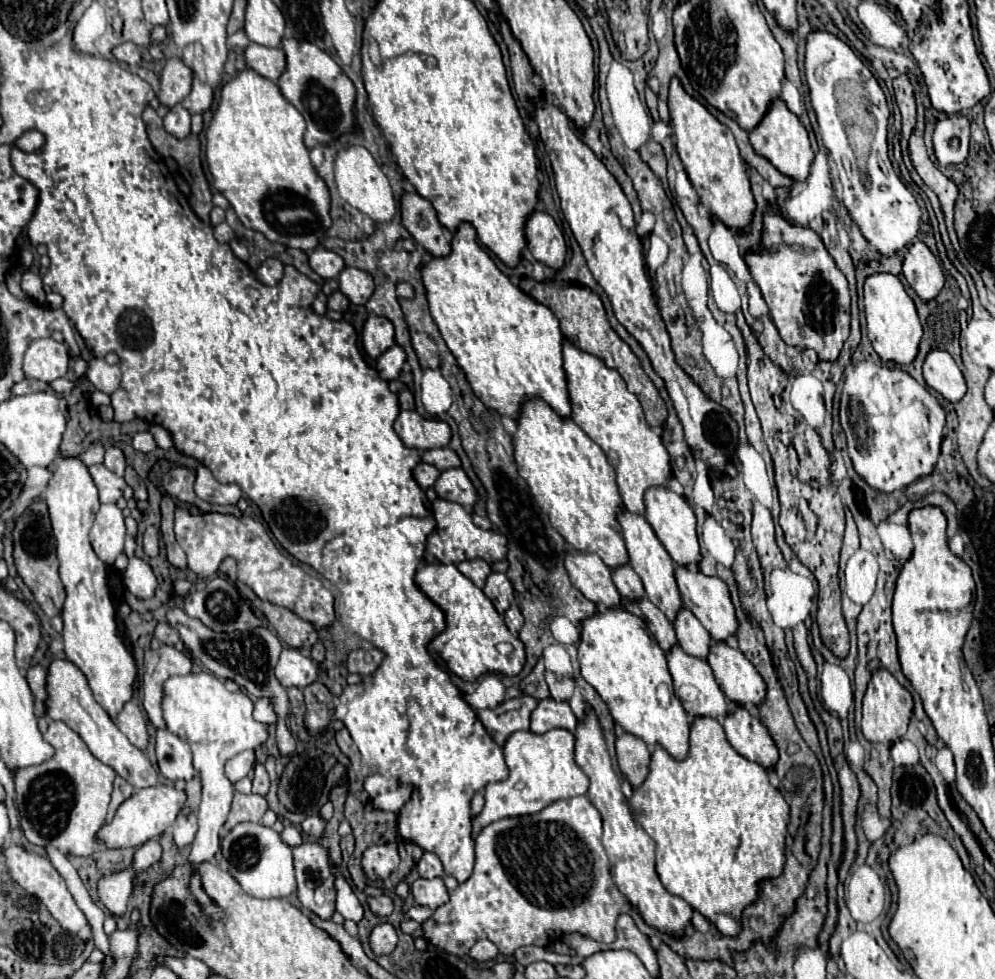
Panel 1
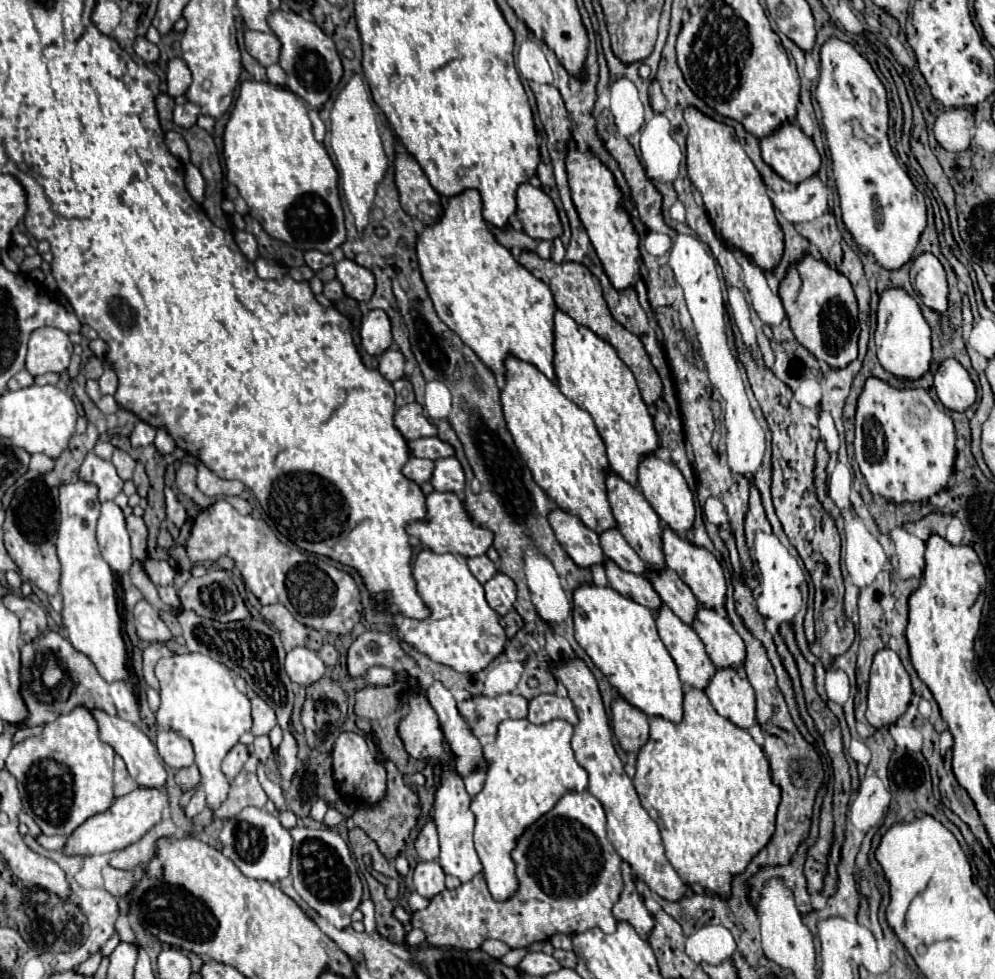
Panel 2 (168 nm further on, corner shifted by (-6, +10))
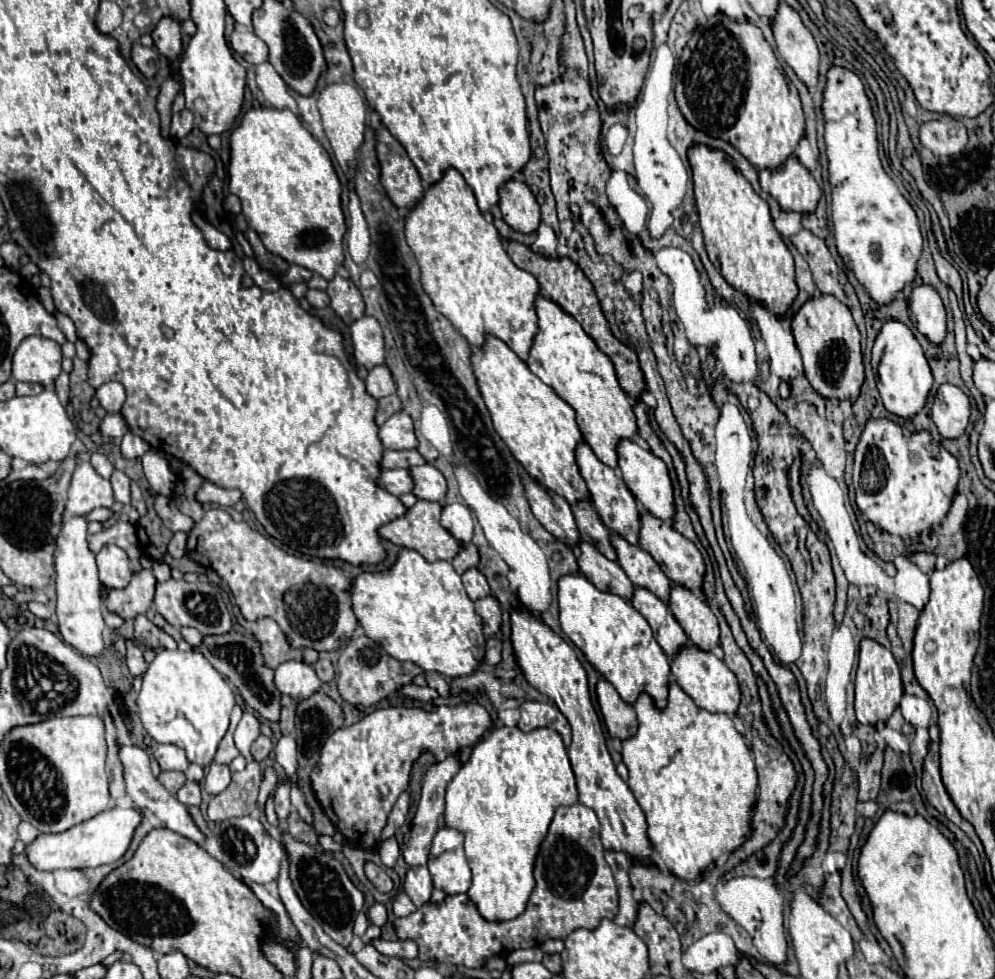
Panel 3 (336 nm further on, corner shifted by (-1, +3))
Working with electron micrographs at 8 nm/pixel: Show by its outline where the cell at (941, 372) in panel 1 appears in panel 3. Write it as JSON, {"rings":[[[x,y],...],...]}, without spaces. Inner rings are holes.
{"rings":[[[941,385],[933,403],[933,421],[943,439],[959,439],[969,423],[969,399],[955,385]]]}

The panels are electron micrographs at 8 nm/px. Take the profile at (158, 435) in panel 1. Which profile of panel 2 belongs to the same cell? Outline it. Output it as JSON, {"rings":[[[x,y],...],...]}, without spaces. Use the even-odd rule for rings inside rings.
{"rings":[[[158,428],[158,430],[156,430],[156,440],[154,440],[154,444],[156,444],[156,448],[158,448],[162,454],[168,454],[168,452],[174,450],[174,440],[172,440],[172,436],[170,436],[164,428]]]}

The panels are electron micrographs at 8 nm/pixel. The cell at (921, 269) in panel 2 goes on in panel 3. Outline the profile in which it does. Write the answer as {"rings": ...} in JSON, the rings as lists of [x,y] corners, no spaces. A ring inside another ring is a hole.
{"rings":[[[919,285],[909,297],[909,311],[913,325],[923,333],[931,343],[941,345],[947,335],[945,325],[945,307],[941,297],[931,285]]]}

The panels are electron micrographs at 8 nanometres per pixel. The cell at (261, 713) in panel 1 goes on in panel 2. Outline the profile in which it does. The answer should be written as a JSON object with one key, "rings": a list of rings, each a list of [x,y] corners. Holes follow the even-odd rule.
{"rings":[[[252,698],[252,734],[254,736],[268,736],[268,732],[276,726],[276,714],[274,710],[260,698]]]}

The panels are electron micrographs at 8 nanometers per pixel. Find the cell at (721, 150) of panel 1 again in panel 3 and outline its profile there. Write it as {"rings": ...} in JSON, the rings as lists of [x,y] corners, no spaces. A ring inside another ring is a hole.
{"rings":[[[695,145],[689,149],[693,169],[695,203],[699,209],[705,247],[711,263],[721,271],[725,281],[749,297],[749,301],[765,305],[779,319],[791,309],[799,287],[795,281],[795,265],[787,245],[773,227],[767,203],[753,191],[751,183],[727,161],[725,153]]]}

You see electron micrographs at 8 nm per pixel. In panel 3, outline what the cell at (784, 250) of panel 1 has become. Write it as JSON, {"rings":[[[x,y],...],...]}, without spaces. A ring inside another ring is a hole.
{"rings":[[[827,295],[807,301],[793,319],[793,337],[803,357],[805,377],[819,395],[839,401],[855,401],[859,397],[865,381],[861,339],[851,311],[841,301]]]}

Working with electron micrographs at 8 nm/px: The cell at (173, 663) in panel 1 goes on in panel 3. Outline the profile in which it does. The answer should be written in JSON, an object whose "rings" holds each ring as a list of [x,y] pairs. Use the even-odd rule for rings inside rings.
{"rings":[[[129,639],[125,645],[127,645],[127,667],[129,667],[131,675],[143,675],[147,671],[147,663],[143,659],[143,649],[133,639]]]}

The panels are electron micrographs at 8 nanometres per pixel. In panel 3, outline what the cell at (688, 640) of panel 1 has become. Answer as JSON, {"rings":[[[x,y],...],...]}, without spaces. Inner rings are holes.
{"rings":[[[611,533],[611,545],[617,553],[617,563],[627,573],[631,583],[637,585],[637,587],[649,589],[661,601],[667,603],[667,585],[671,585],[671,581],[659,569],[655,559],[647,551],[643,551],[639,545],[627,543],[617,533]]]}

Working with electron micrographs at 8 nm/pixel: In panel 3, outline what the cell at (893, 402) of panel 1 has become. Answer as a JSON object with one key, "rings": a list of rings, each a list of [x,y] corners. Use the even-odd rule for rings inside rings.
{"rings":[[[869,419],[855,451],[855,503],[877,529],[901,539],[919,541],[925,531],[931,531],[947,515],[957,495],[959,475],[957,459],[933,441],[927,431],[903,439],[901,427],[893,421]]]}

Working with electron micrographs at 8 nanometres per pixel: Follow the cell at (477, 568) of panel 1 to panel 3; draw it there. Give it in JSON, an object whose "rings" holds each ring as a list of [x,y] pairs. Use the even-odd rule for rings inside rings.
{"rings":[[[467,569],[463,573],[463,585],[467,589],[467,595],[471,601],[477,601],[481,597],[487,597],[489,595],[489,585],[487,585],[487,579],[483,573],[479,573],[479,569]]]}

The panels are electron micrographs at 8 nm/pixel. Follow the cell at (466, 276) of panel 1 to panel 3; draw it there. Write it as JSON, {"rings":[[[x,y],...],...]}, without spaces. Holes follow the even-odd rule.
{"rings":[[[449,167],[443,177],[429,185],[421,197],[421,201],[409,209],[405,217],[405,235],[415,259],[421,267],[421,281],[427,295],[433,299],[439,313],[443,313],[463,337],[467,337],[469,345],[479,347],[487,333],[503,339],[523,361],[529,357],[529,349],[533,345],[533,337],[537,329],[537,313],[533,307],[535,295],[539,291],[537,279],[529,273],[519,269],[507,255],[501,245],[499,233],[491,221],[485,219],[481,209],[477,207],[475,195],[465,183],[463,175]]]}

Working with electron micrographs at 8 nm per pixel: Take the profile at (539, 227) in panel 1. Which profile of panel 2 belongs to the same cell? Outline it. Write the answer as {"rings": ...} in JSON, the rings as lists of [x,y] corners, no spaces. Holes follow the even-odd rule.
{"rings":[[[522,184],[518,188],[516,216],[522,222],[524,232],[534,240],[552,242],[562,236],[562,222],[552,198],[532,184]]]}

